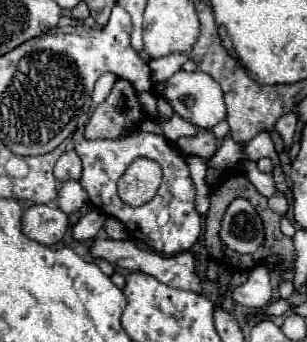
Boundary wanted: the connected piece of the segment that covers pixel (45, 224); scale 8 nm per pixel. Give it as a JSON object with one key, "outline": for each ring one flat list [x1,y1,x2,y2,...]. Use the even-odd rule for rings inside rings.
{"outline":[[41,204,31,206,23,214,23,232,31,240,37,240,39,244,53,246,63,240,67,230,69,230,69,216,59,208,49,208]]}

